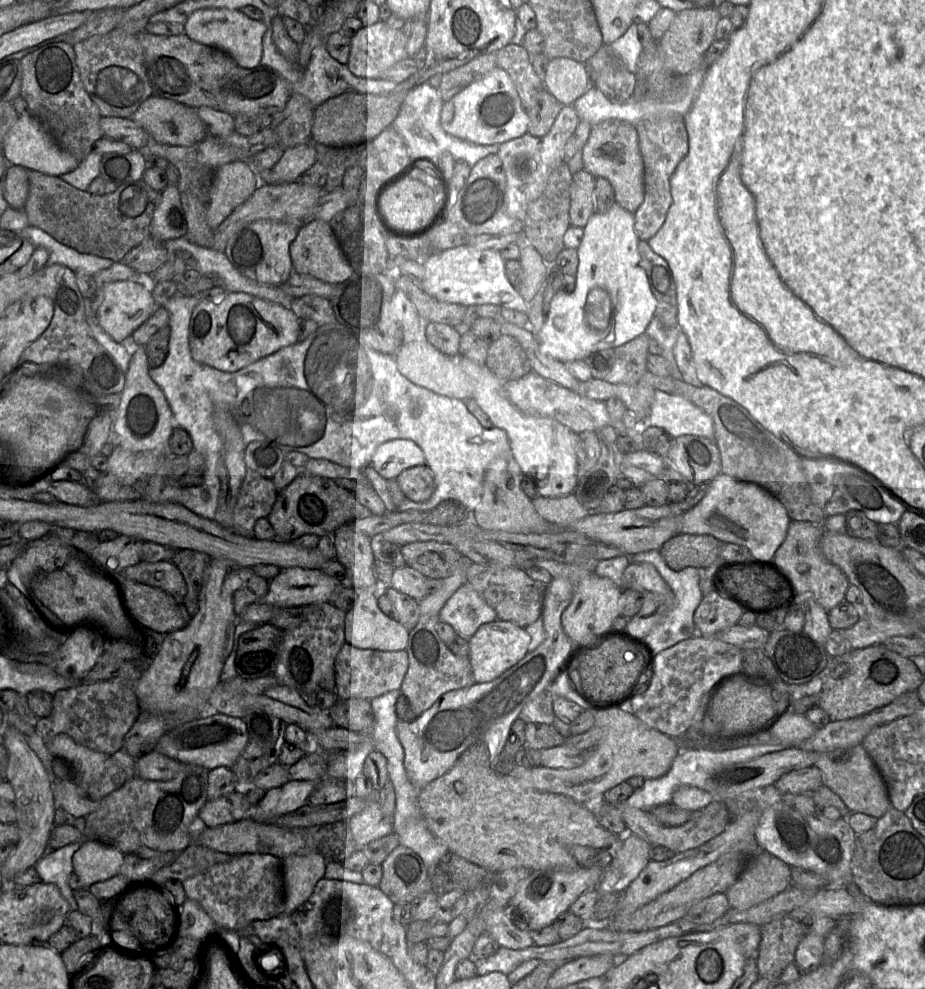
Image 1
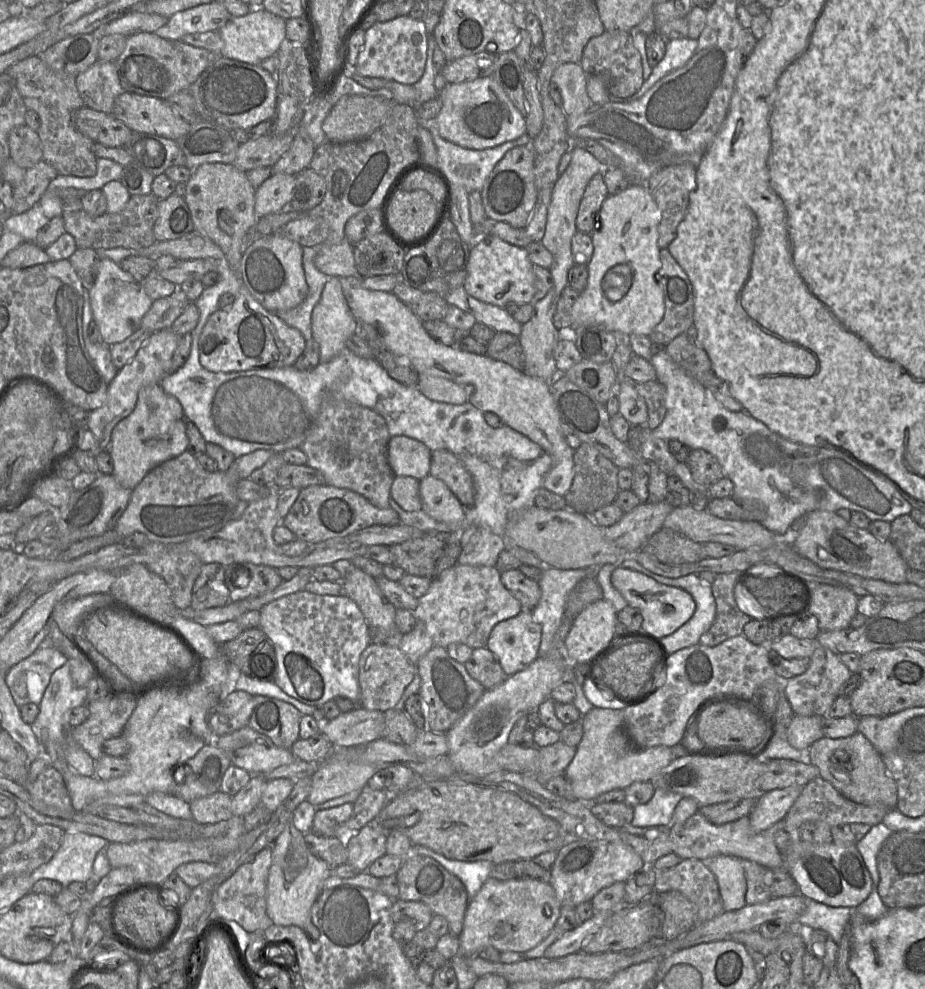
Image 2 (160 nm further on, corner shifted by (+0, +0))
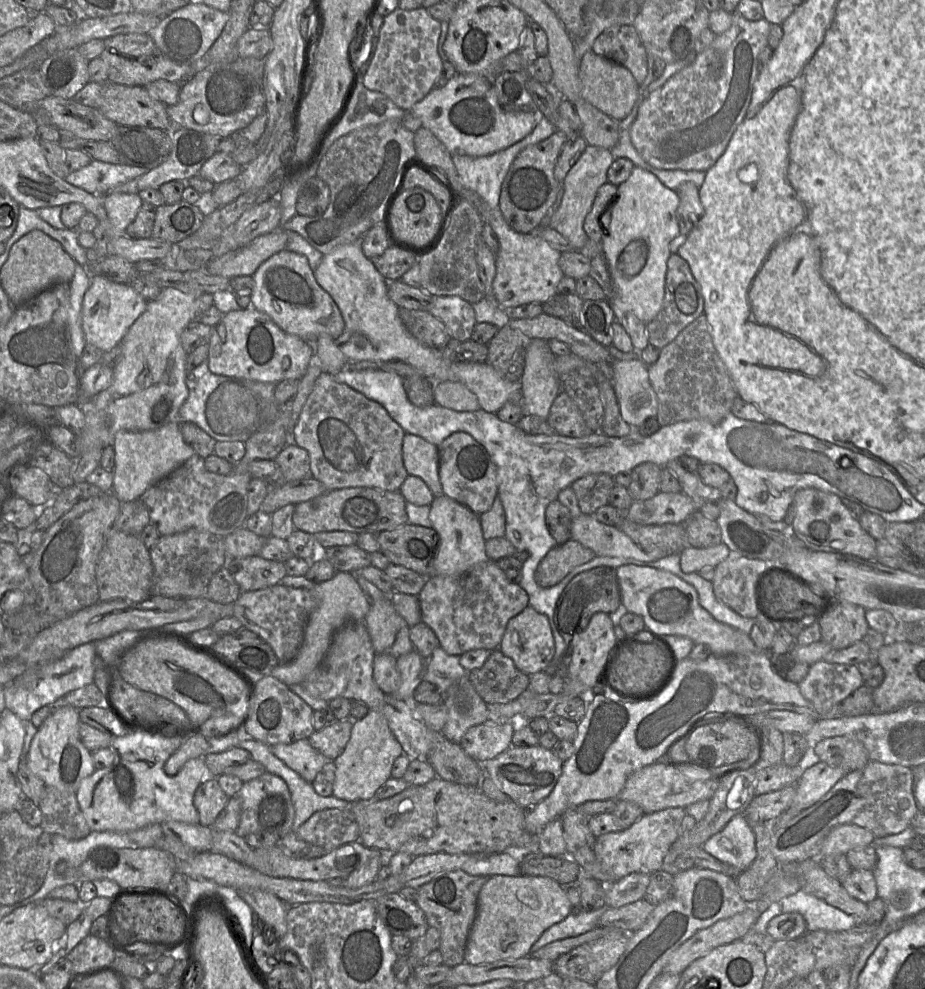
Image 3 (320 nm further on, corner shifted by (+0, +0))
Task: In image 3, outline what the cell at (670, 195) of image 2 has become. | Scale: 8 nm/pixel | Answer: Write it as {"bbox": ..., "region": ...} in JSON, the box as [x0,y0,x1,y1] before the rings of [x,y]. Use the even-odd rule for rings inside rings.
{"bbox":[671,182,704,252],"region":[[[684,182],[677,189],[679,205],[677,208],[677,218],[680,224],[680,235],[671,243],[671,252],[676,252],[678,247],[684,242],[686,233],[690,231],[704,215],[704,208],[699,197],[699,187],[693,182]]]}

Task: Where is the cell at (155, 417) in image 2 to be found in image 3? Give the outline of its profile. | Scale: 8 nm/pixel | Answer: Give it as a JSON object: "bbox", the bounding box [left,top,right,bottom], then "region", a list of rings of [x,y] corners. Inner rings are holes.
{"bbox":[112,421,195,503],"region":[[[180,421],[155,430],[120,430],[115,434],[112,447],[115,450],[112,492],[122,503],[138,500],[150,486],[180,467],[195,453],[182,437]]]}

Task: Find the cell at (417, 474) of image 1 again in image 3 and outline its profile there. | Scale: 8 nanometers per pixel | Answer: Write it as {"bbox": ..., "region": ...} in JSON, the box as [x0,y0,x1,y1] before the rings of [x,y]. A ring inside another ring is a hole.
{"bbox":[429,494,490,576],"region":[[[442,494],[430,504],[429,519],[439,535],[439,544],[431,562],[429,576],[462,576],[478,564],[490,560],[485,550],[479,515],[465,505]]]}

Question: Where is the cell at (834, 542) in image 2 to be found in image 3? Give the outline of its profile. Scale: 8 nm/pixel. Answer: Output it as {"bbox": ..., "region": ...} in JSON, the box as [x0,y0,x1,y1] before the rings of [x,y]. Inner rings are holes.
{"bbox":[791,488,877,561],"region":[[[805,488],[797,491],[793,500],[794,521],[791,531],[807,547],[867,561],[876,560],[877,541],[862,528],[839,496],[815,488]]]}

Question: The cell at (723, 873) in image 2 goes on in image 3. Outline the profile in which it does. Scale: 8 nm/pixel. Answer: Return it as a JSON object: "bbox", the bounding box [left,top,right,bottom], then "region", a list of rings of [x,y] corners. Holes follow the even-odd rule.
{"bbox":[702,814,756,877],"region":[[[738,814],[721,831],[709,838],[703,844],[702,849],[732,868],[734,870],[733,877],[736,877],[745,871],[756,858],[755,834],[744,814]]]}

